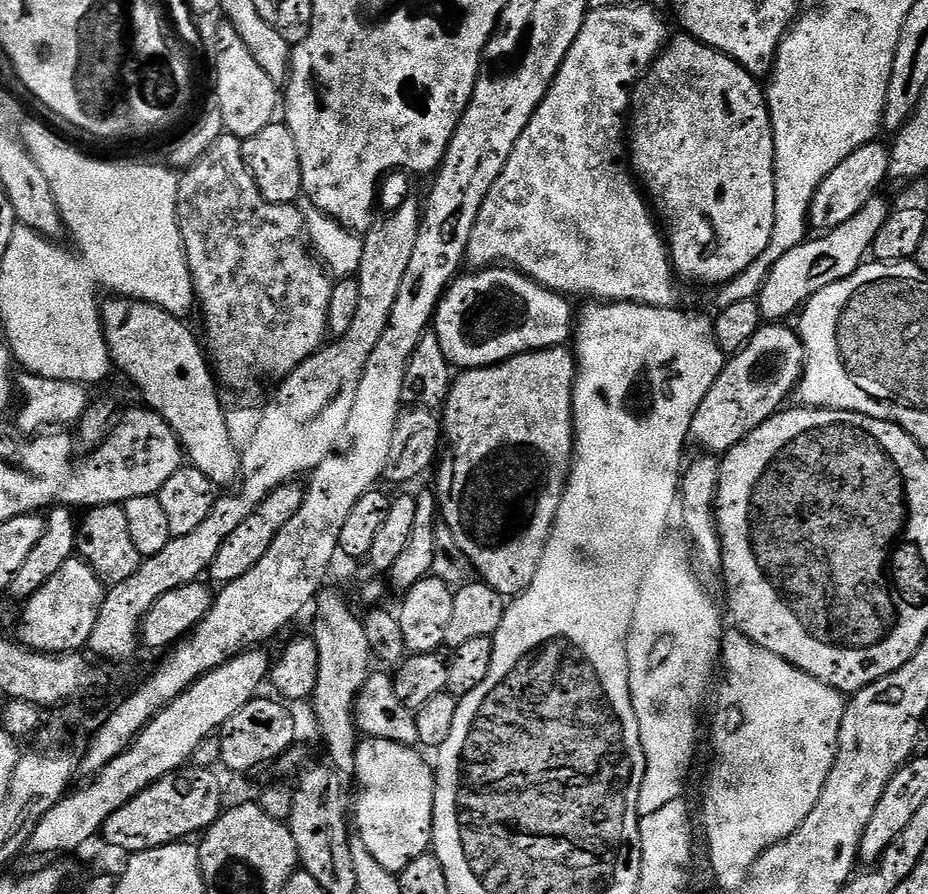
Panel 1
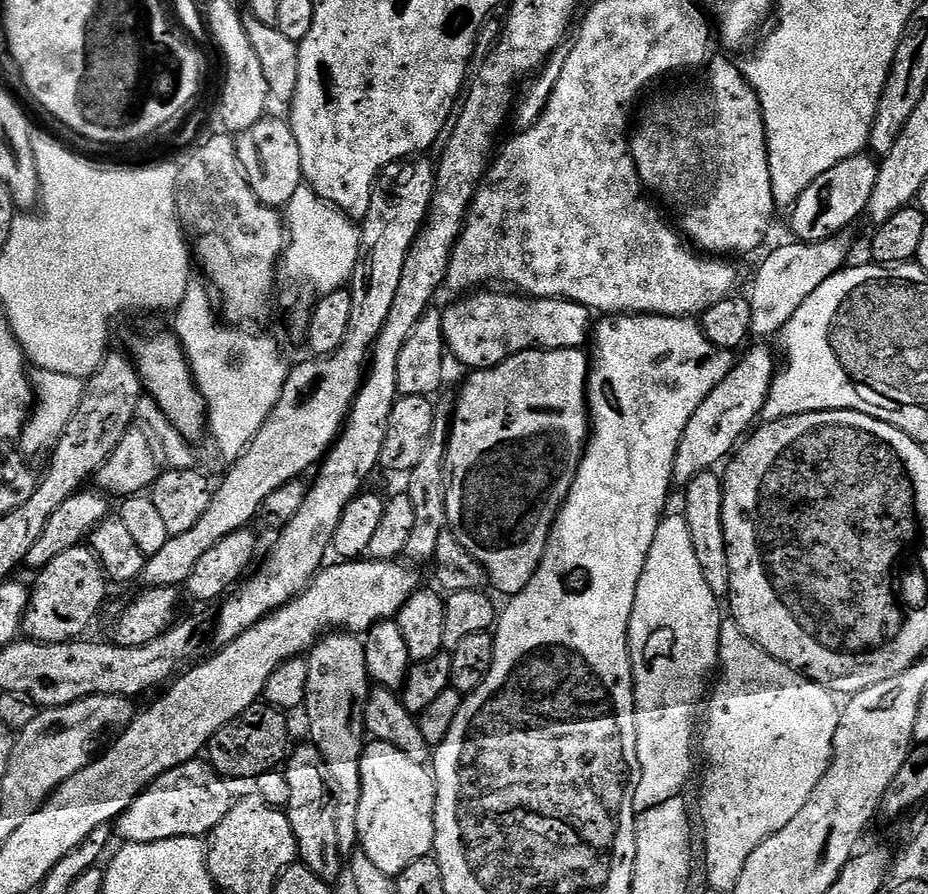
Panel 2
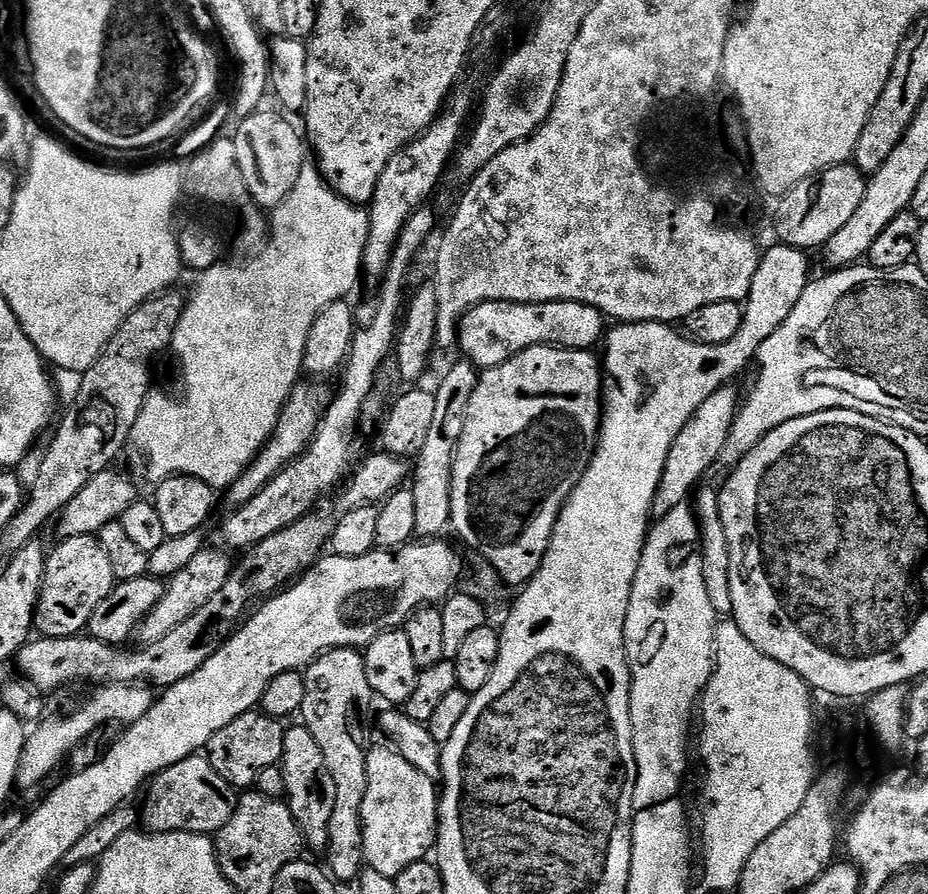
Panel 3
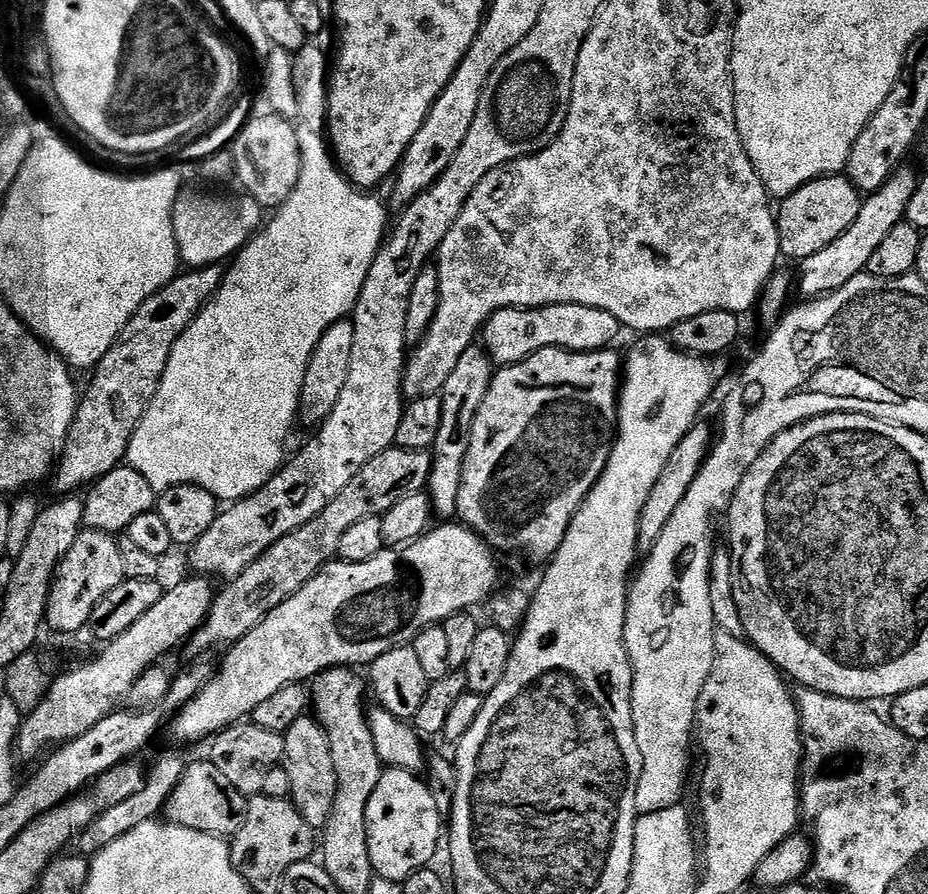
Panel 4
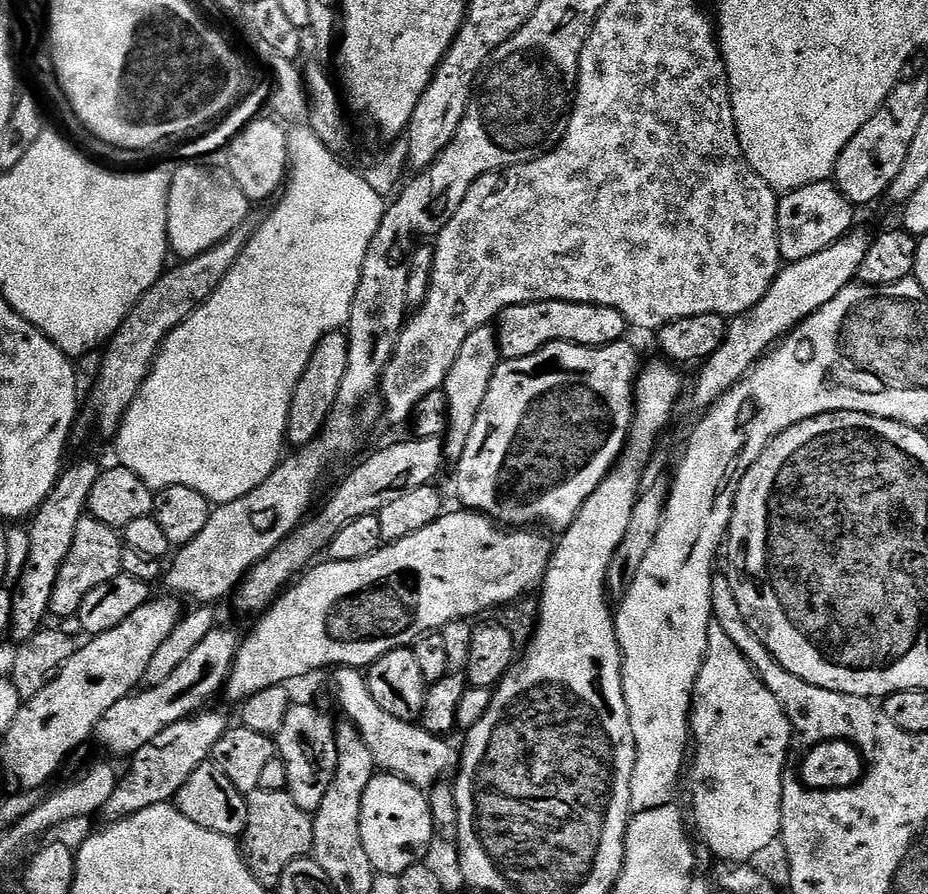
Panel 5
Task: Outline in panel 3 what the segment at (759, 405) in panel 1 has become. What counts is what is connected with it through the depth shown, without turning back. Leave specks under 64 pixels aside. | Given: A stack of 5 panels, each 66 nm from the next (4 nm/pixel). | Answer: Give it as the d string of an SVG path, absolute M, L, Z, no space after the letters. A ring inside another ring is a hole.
M725 386L720 388L686 422L686 426L678 434L674 446L666 460L664 467L664 477L656 497L652 503L653 517L659 518L670 514L674 506L688 504L690 497L697 491L700 479L711 470L717 463L721 463L724 455L724 447L732 433L732 424L736 420L737 411L742 403L742 396L735 392L735 387ZM697 483L697 484L696 484ZM689 495L689 496L688 496Z

